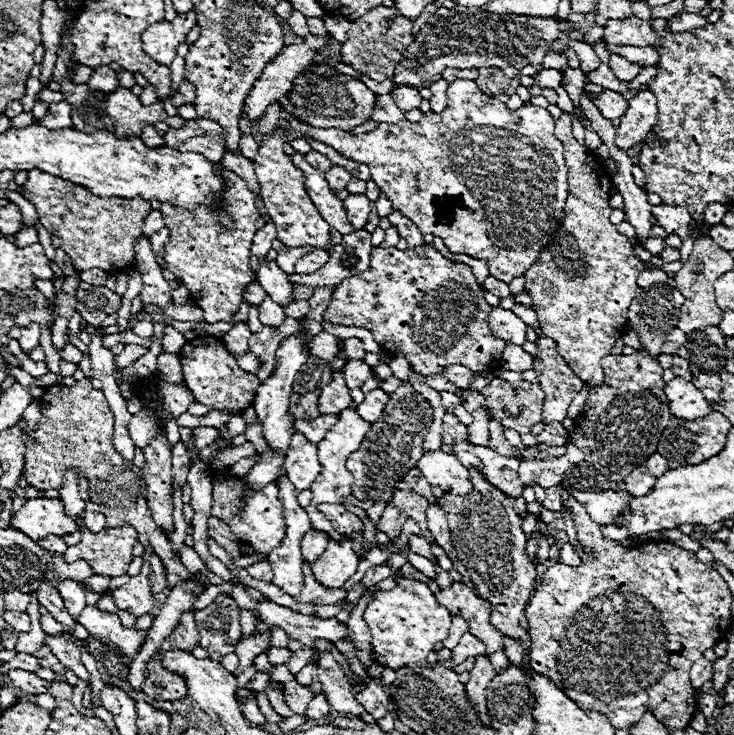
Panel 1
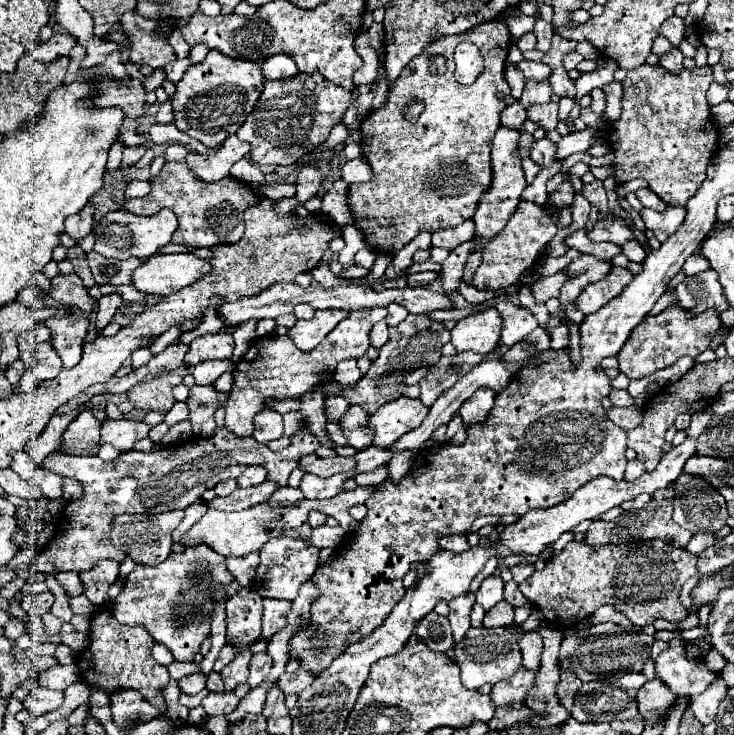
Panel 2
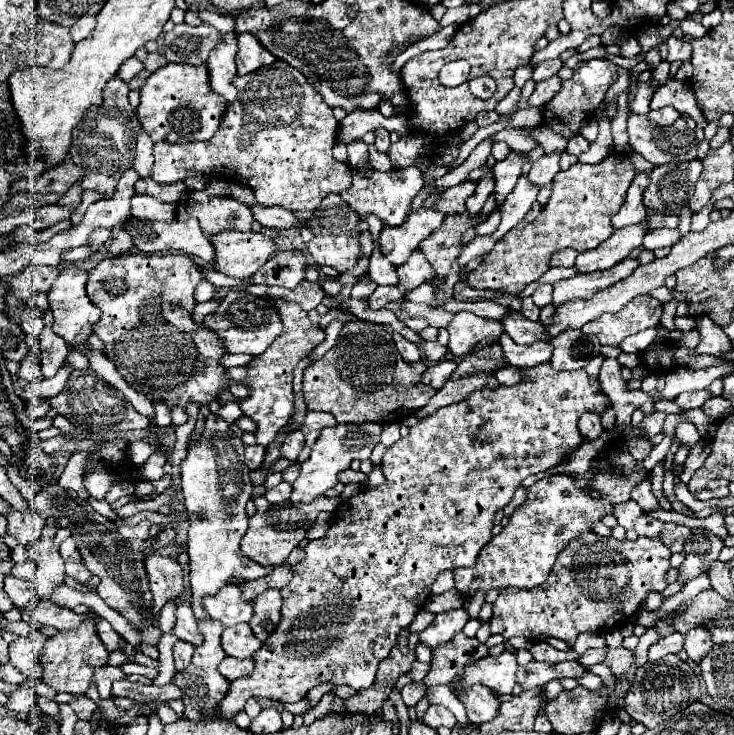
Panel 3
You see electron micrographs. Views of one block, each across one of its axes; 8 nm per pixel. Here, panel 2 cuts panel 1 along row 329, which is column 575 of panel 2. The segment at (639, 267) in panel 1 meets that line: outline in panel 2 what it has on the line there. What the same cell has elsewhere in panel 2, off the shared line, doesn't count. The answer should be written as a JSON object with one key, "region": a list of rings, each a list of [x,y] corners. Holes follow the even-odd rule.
{"region":[[[644,540],[644,542],[630,542],[630,544],[604,544],[600,548],[592,548],[584,542],[570,542],[562,548],[560,554],[550,558],[546,566],[532,576],[528,576],[520,584],[520,592],[528,598],[530,604],[544,616],[544,624],[560,630],[568,630],[574,624],[588,618],[596,608],[610,604],[616,606],[618,612],[622,612],[626,618],[632,620],[636,626],[652,624],[658,618],[680,622],[688,616],[688,610],[680,602],[680,588],[682,584],[698,574],[696,570],[698,556],[690,554],[684,548],[672,548],[670,544],[664,544],[662,540]]]}

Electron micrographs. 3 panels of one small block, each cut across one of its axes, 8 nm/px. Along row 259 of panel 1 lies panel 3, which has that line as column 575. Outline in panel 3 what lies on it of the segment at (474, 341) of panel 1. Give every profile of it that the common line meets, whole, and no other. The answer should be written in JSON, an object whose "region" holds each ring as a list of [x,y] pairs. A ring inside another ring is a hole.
{"region":[[[548,362],[538,364],[534,368],[524,370],[526,380],[516,384],[516,386],[498,386],[496,390],[490,388],[478,388],[476,392],[472,392],[468,398],[464,398],[458,404],[450,404],[440,408],[438,412],[420,418],[412,428],[410,434],[406,438],[400,438],[396,444],[392,444],[384,458],[382,458],[382,472],[386,476],[386,482],[378,488],[364,488],[360,490],[356,496],[352,496],[350,500],[342,502],[332,518],[330,530],[326,532],[324,538],[320,540],[310,540],[310,544],[306,544],[306,558],[302,562],[298,562],[296,566],[292,566],[292,580],[288,586],[284,586],[280,590],[282,594],[282,620],[278,624],[278,628],[272,632],[272,636],[262,644],[262,648],[254,654],[256,666],[254,670],[238,680],[230,682],[230,690],[226,694],[226,698],[218,704],[218,712],[224,718],[232,718],[236,716],[242,708],[244,702],[248,698],[272,698],[272,700],[282,700],[282,702],[298,702],[306,696],[306,692],[322,682],[334,682],[334,684],[346,684],[354,690],[364,690],[368,686],[372,686],[378,664],[390,654],[390,650],[396,646],[400,628],[408,628],[410,622],[414,620],[416,612],[420,608],[424,608],[424,604],[430,600],[430,586],[436,580],[436,576],[440,572],[446,570],[456,570],[456,568],[468,568],[476,562],[478,552],[484,548],[484,544],[488,544],[488,540],[492,538],[492,526],[494,526],[494,514],[498,510],[502,510],[510,498],[514,496],[514,490],[520,486],[520,482],[526,476],[544,472],[552,466],[556,466],[558,462],[562,462],[562,458],[566,456],[566,452],[570,448],[576,448],[582,442],[582,434],[578,430],[578,420],[582,416],[582,412],[592,410],[596,414],[604,412],[604,394],[600,392],[600,384],[598,380],[588,378],[588,374],[584,370],[574,370],[574,372],[556,372],[550,368]]]}

